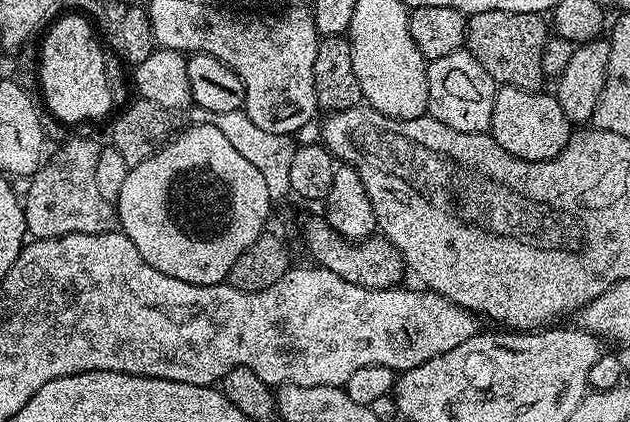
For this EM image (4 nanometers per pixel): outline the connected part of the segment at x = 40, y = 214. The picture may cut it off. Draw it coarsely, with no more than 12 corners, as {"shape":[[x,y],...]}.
{"shape":[[73,138],[28,179],[34,239],[114,229],[97,191],[101,146]]}

